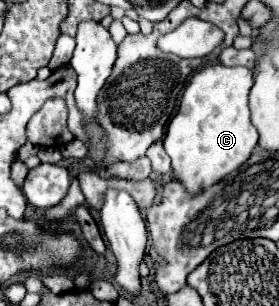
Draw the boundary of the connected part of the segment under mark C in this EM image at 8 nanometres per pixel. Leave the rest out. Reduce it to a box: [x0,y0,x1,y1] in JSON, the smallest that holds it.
[164,64,258,196]

